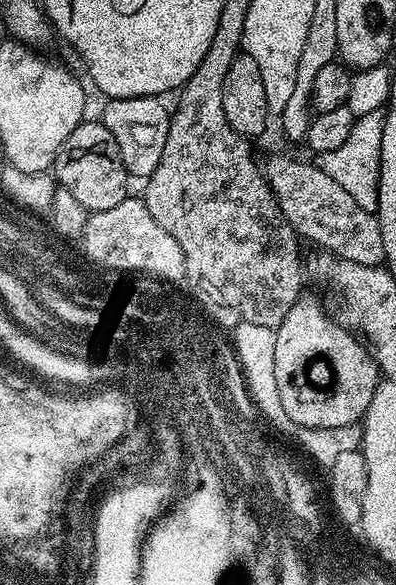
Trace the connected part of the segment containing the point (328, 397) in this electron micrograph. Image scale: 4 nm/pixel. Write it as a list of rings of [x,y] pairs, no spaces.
[[[299,297],[298,302],[288,308],[288,316],[284,316],[282,323],[274,330],[274,367],[280,404],[284,404],[284,412],[288,412],[288,416],[298,427],[331,430],[361,423],[366,416],[368,404],[372,404],[372,392],[376,392],[380,381],[380,371],[374,363],[374,355],[345,325],[337,321],[334,323],[312,299],[306,297]]]

